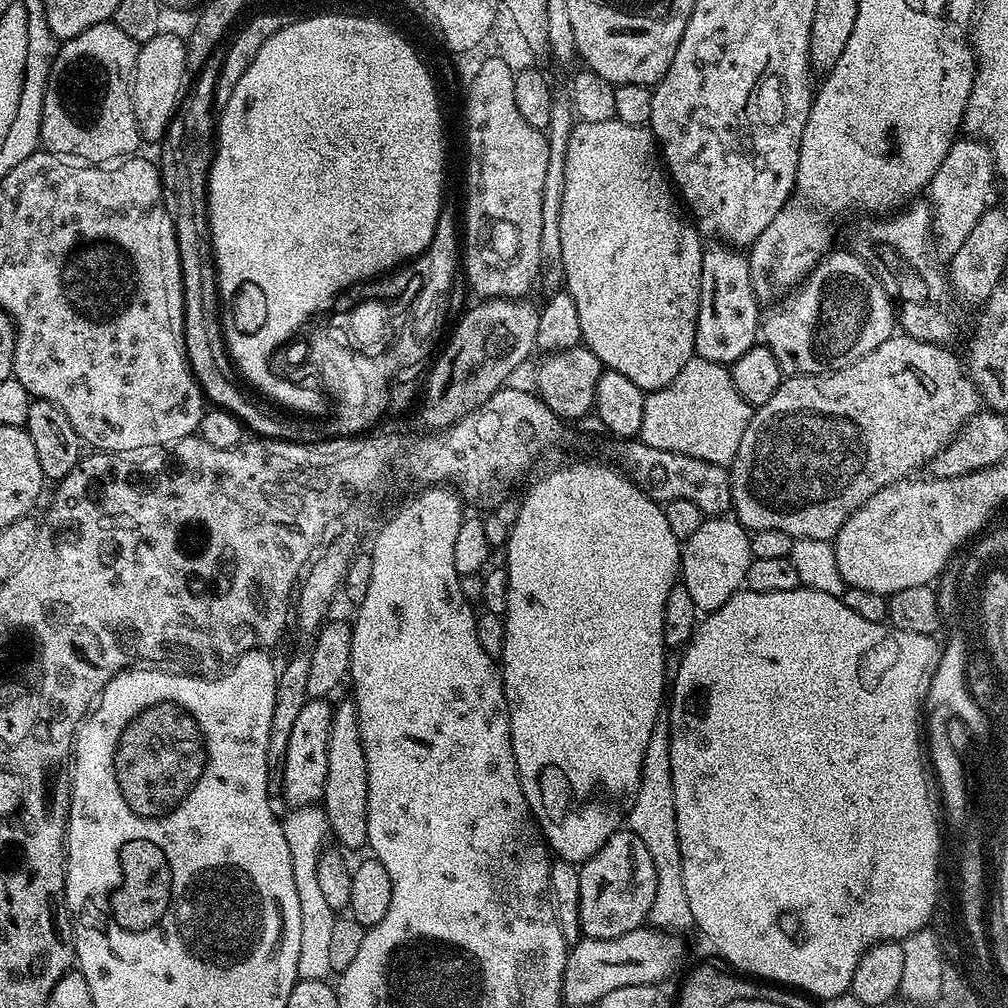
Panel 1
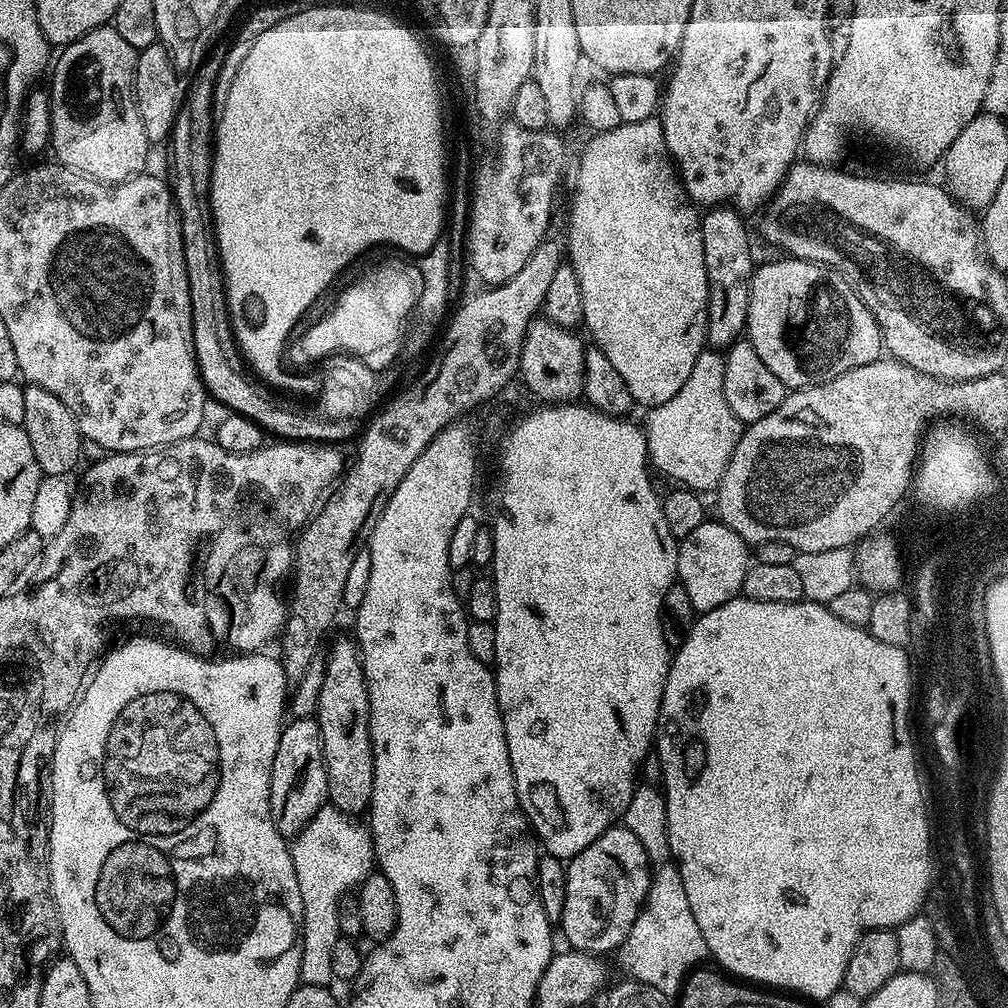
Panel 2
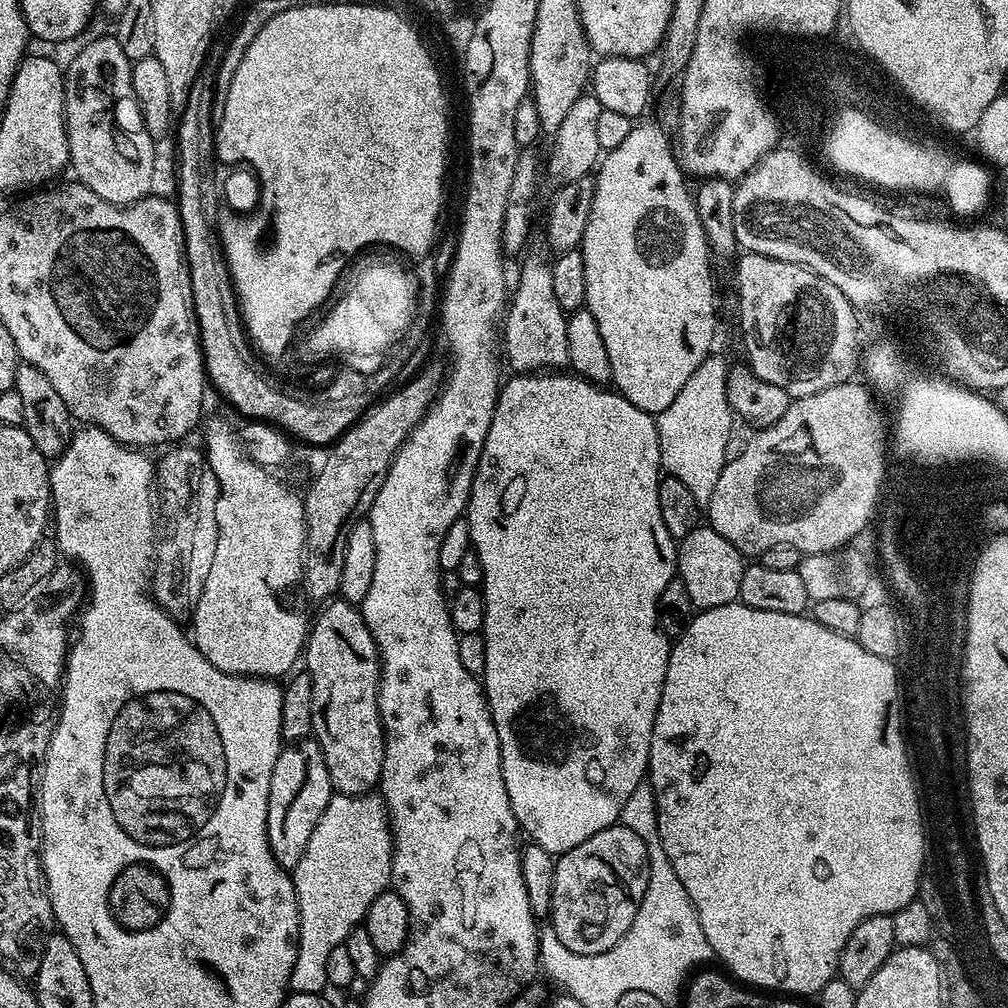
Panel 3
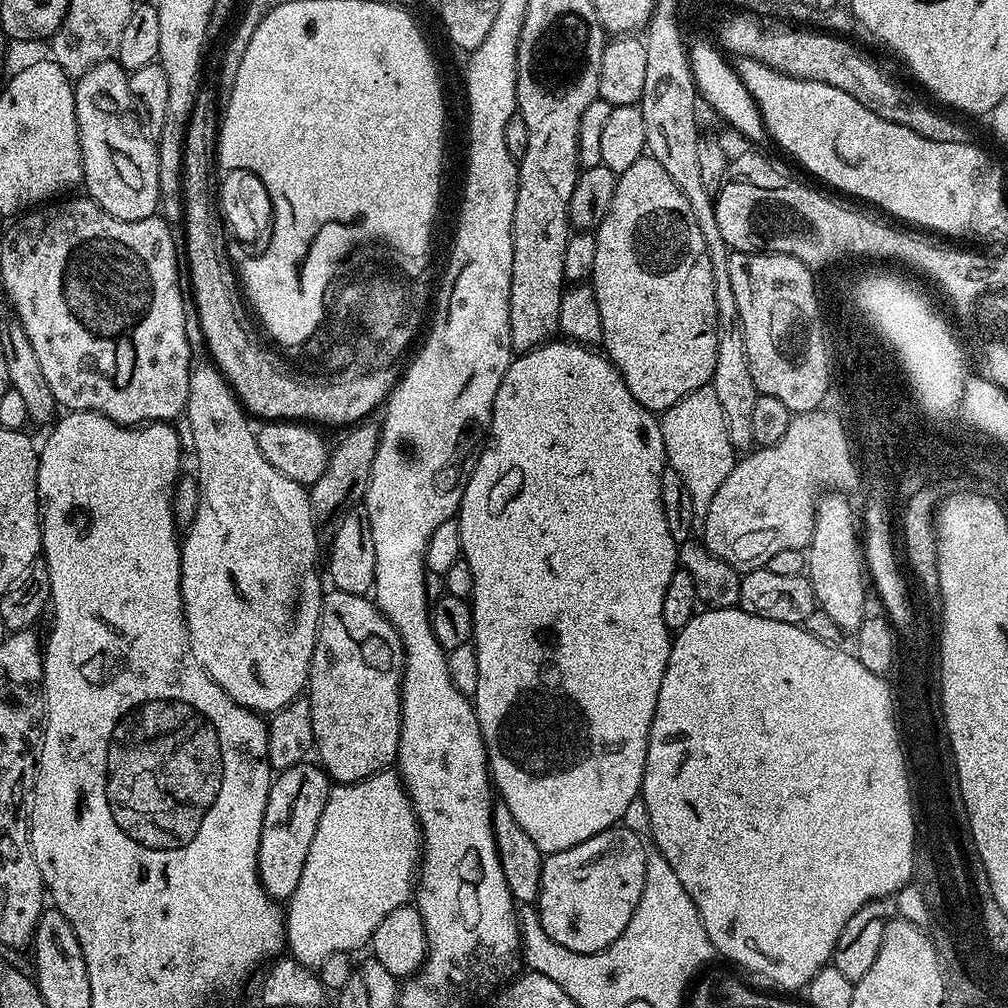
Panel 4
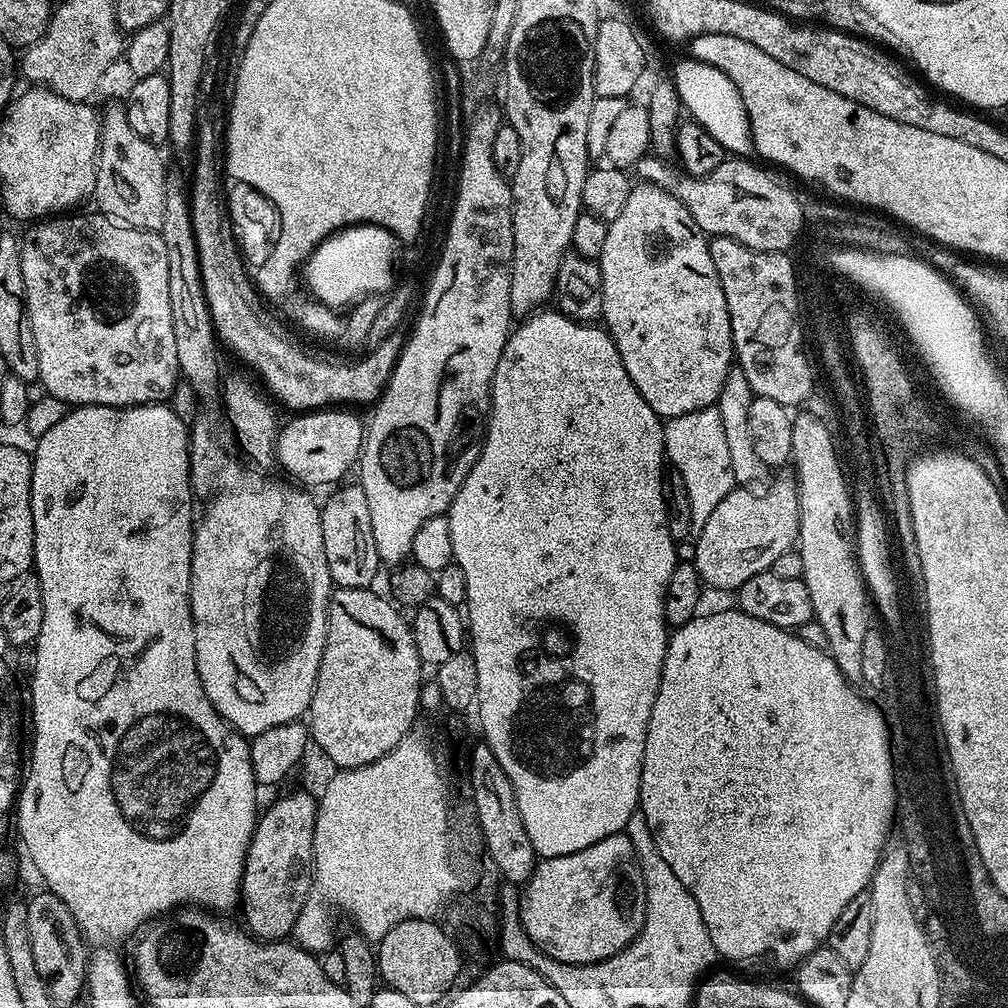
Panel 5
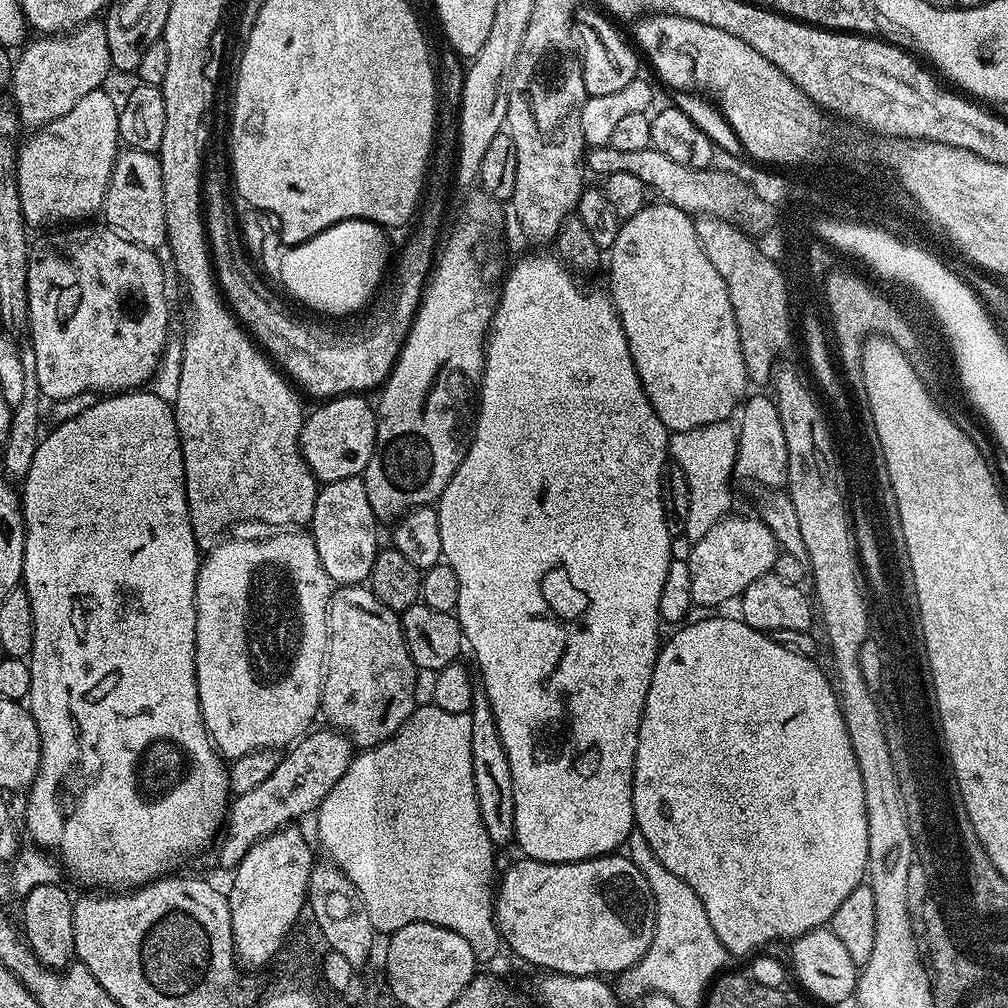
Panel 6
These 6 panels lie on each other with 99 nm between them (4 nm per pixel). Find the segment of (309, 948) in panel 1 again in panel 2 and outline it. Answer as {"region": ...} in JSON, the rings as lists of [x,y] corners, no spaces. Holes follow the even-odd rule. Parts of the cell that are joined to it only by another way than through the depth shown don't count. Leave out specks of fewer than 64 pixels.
{"region":[[[326,806],[310,818],[307,826],[291,841],[294,874],[298,874],[298,890],[302,890],[304,941],[300,978],[305,984],[319,988],[331,985],[330,954],[334,942],[341,939],[338,910],[345,895],[359,889],[361,882],[374,871],[371,831],[342,810]]]}

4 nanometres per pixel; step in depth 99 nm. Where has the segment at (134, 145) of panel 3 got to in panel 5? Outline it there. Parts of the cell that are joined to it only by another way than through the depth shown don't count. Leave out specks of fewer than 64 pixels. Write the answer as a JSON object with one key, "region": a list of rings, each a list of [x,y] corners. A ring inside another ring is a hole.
{"region":[[[119,103],[100,112],[100,151],[96,154],[94,200],[100,203],[99,211],[103,215],[130,228],[160,231],[166,175],[160,152],[157,145],[134,134],[128,115]]]}

